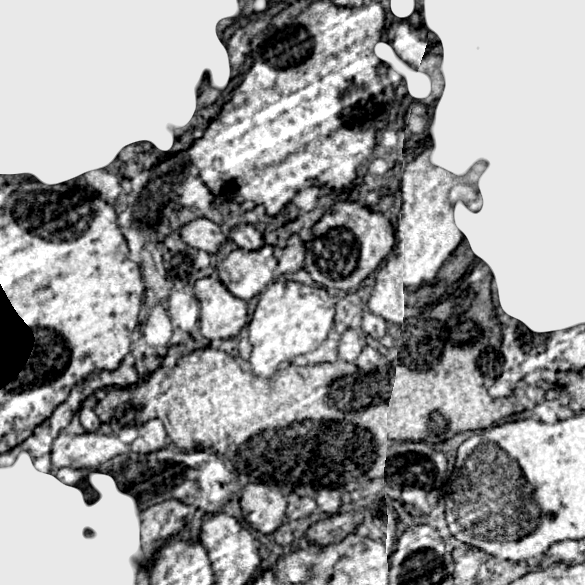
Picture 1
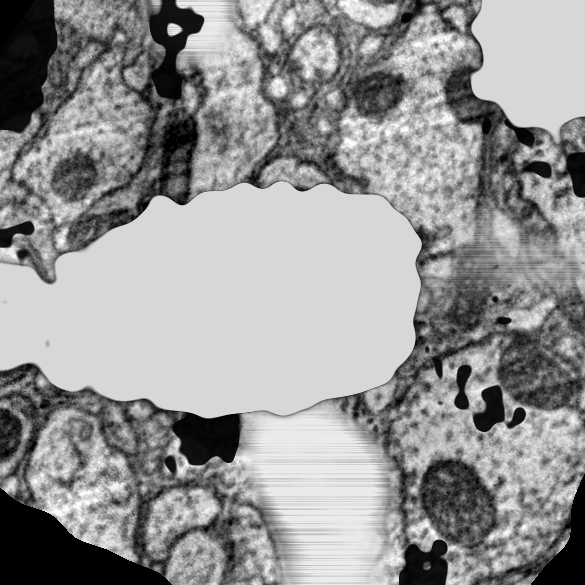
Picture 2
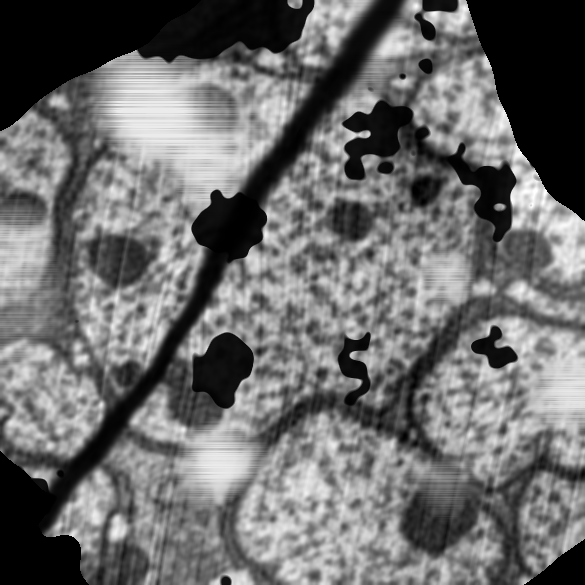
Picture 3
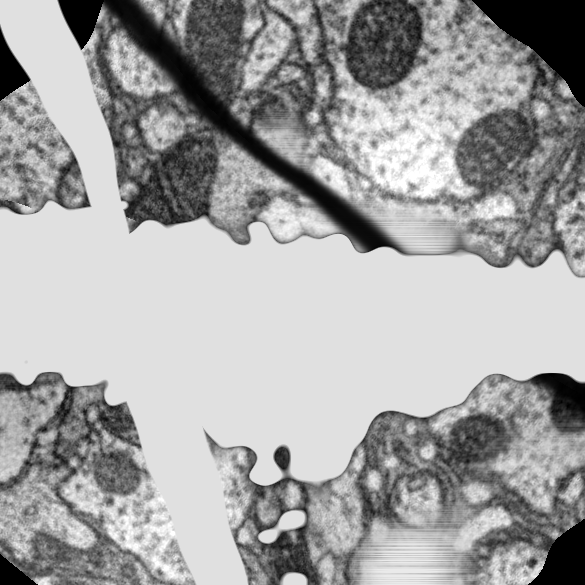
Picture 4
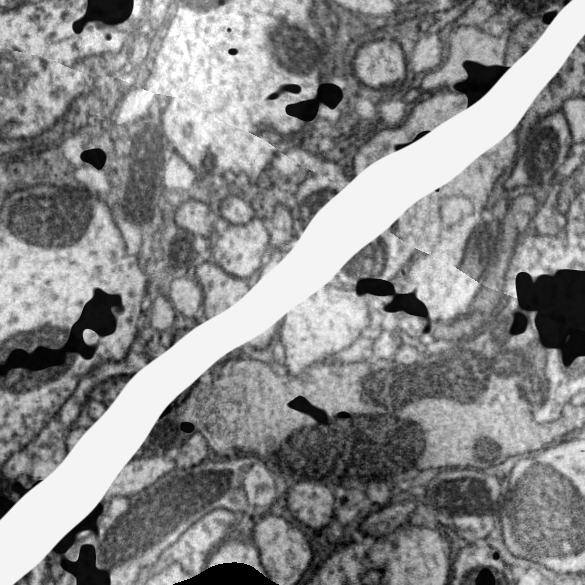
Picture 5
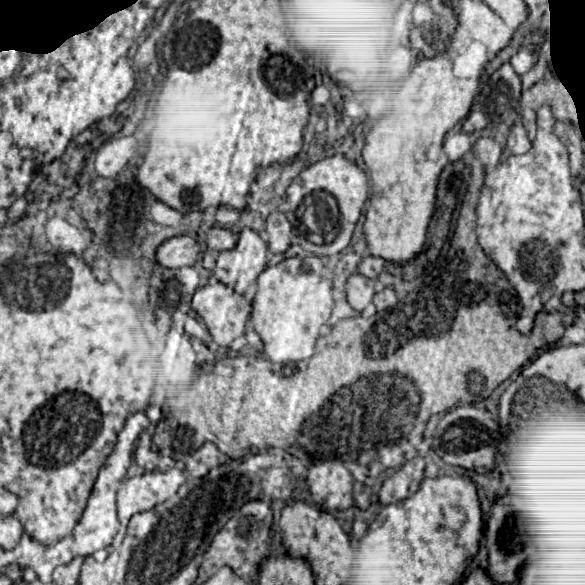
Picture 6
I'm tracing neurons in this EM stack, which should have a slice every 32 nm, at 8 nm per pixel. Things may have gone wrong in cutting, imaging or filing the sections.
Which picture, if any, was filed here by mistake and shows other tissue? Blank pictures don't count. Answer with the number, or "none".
3

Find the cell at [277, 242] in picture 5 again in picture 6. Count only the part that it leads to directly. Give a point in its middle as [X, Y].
[279, 231]

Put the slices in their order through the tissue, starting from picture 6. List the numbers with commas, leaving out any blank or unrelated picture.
6, 4, 2, 1, 5

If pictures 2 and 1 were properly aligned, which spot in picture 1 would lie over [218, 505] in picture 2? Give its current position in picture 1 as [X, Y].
[205, 521]

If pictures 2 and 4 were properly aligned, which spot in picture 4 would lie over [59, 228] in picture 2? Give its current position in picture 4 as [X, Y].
[92, 427]

